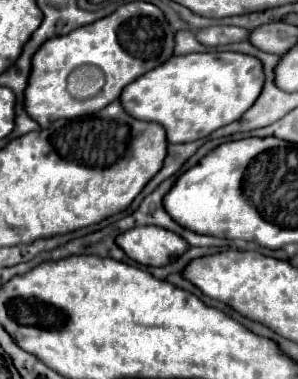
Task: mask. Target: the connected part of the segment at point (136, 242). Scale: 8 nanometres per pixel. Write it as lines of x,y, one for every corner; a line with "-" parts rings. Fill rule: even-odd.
156,225
128,229
116,237
116,245
124,249
132,261
152,267
166,265
188,249
188,243
180,235

